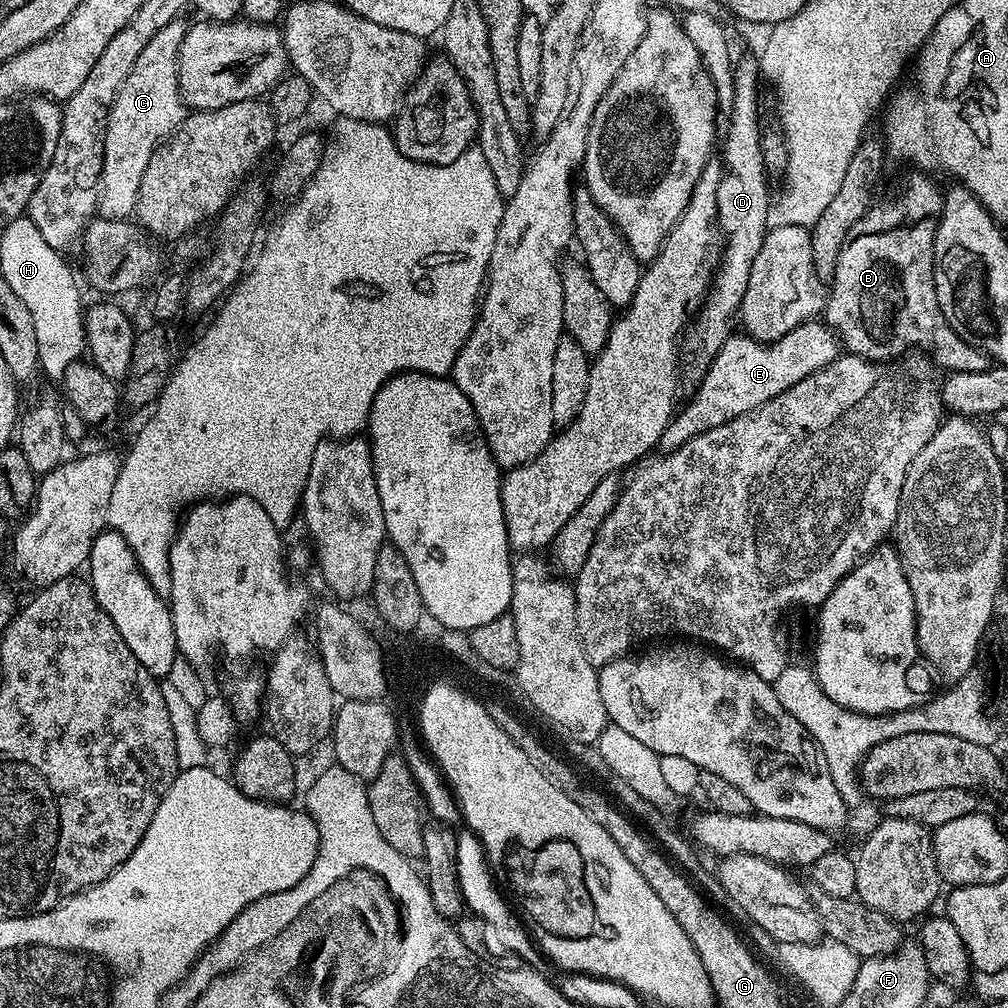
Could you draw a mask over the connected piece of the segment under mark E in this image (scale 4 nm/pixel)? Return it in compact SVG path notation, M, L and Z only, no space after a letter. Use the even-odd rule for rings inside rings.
M819 319L807 320L771 344L762 344L747 334L739 335L729 335L704 377L695 385L692 401L685 408L683 405L678 415L668 423L658 445L661 453L673 452L706 430L714 430L716 426L756 411L766 402L778 398L778 394L802 382L802 378L830 366L842 352L835 332Z

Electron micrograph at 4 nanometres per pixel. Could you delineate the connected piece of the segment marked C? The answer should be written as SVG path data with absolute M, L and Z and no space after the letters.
M177 18L166 22L166 26L162 26L158 34L150 38L150 42L146 42L142 54L138 54L138 62L134 62L134 70L130 70L126 82L122 82L116 101L112 104L112 111L108 114L108 123L102 137L104 167L100 170L98 189L98 212L105 220L127 220L135 213L138 186L150 158L156 153L158 145L167 140L185 118L186 105L180 98L178 86L178 50L188 29L188 24L182 21Z

